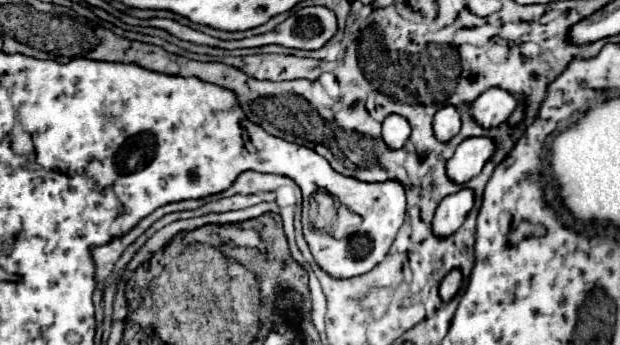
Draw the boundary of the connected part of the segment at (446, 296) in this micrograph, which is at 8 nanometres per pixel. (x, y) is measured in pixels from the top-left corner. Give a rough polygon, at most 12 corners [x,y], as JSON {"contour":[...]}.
{"contour":[[458,270],[442,280],[440,298],[448,302],[454,298],[460,284],[462,274]]}

